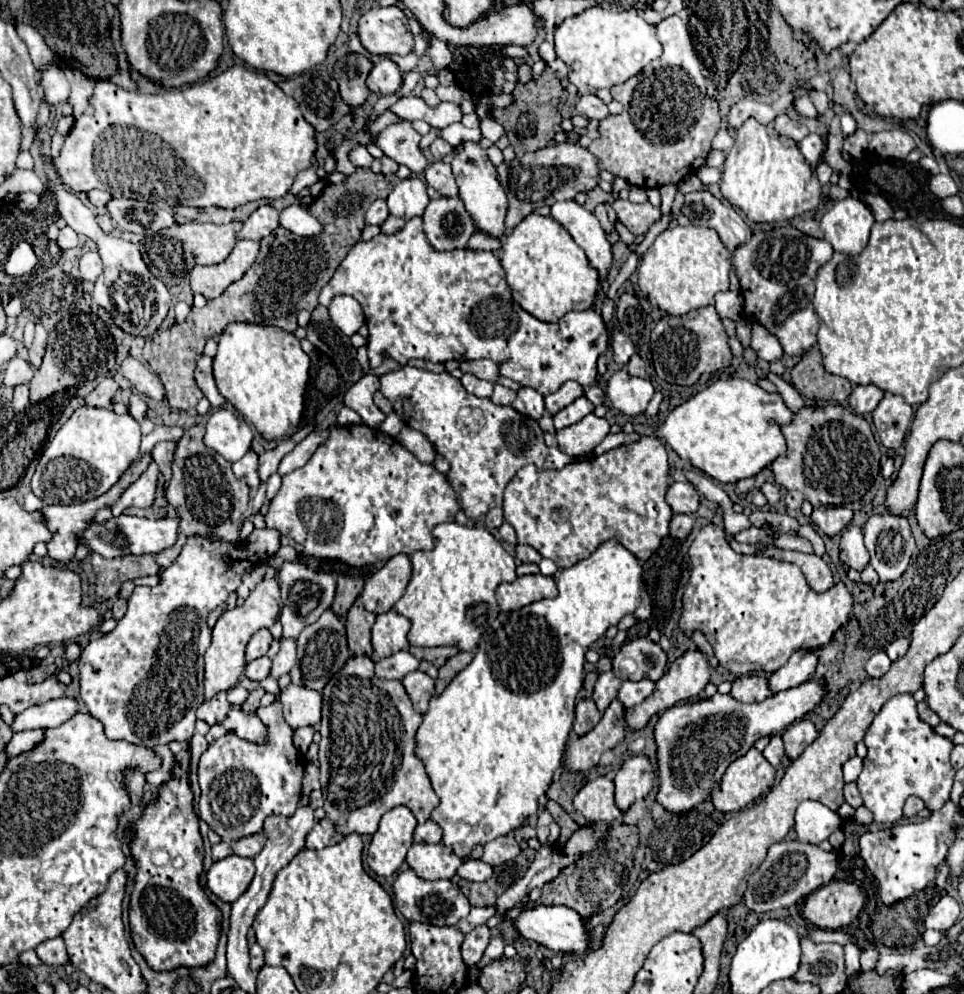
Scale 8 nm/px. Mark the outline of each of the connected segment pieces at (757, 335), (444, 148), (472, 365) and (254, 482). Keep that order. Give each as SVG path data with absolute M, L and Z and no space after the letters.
M752 324L752 350L758 354L758 358L766 362L776 362L782 358L782 346L766 328L760 328L760 324Z
M440 136L430 144L430 156L432 156L432 160L442 160L446 154L450 154L454 148L446 142L446 140L442 140Z
M468 360L468 362L460 364L460 370L470 372L482 380L488 380L488 382L496 382L500 376L498 366L492 360Z
M248 450L238 462L234 462L232 470L236 476L246 480L250 488L258 488L258 454L254 450Z

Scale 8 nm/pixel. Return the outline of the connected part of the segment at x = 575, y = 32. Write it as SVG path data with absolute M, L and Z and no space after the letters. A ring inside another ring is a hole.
M600 6L588 8L580 16L564 20L556 30L556 54L568 66L568 80L580 92L596 92L624 84L646 64L662 54L656 40L656 27L648 24L636 10L608 12Z

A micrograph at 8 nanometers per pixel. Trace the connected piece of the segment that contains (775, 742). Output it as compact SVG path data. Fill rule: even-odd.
M774 734L768 742L768 746L764 748L762 756L772 764L772 766L778 766L784 758L784 746L782 746L782 736L780 734Z

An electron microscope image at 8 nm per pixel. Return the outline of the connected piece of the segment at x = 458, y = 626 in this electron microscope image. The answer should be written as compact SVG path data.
M456 522L438 524L434 528L434 544L432 552L414 552L410 556L412 578L394 608L412 622L412 630L408 632L410 646L460 646L462 650L474 650L482 632L500 612L494 598L496 586L502 580L516 580L514 558L486 528L460 526Z

